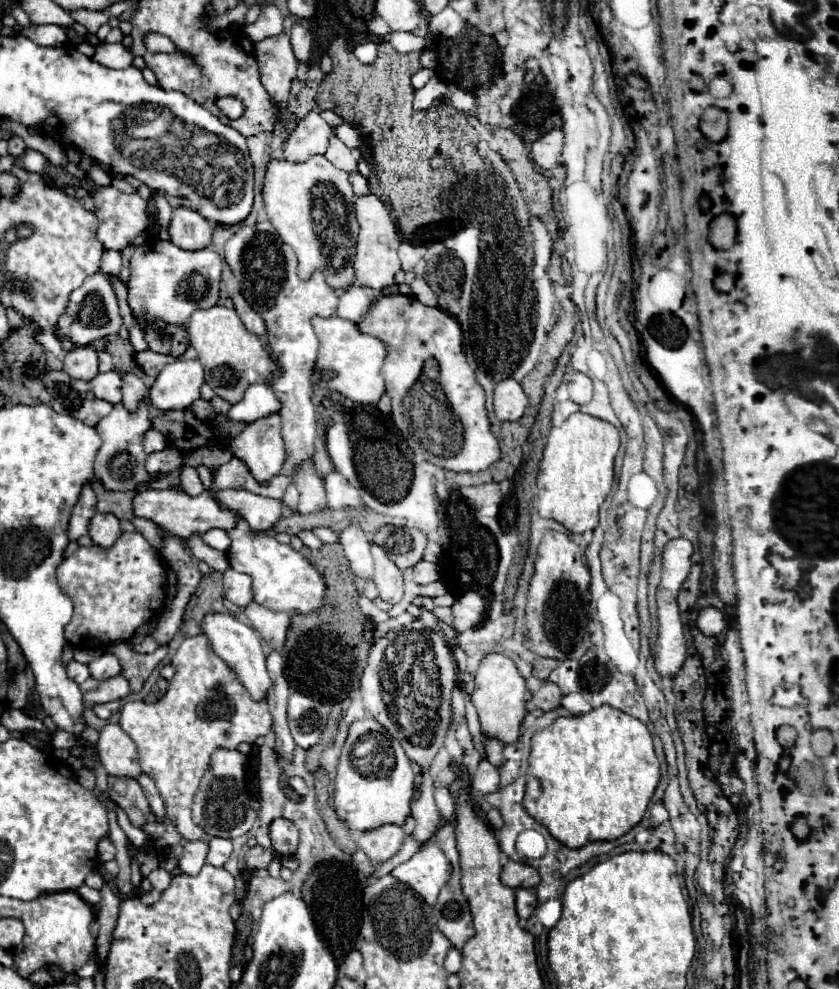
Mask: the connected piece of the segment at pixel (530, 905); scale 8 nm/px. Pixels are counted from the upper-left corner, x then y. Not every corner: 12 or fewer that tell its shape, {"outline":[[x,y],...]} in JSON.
{"outline":[[516,888],[516,910],[520,920],[536,910],[532,888]]}

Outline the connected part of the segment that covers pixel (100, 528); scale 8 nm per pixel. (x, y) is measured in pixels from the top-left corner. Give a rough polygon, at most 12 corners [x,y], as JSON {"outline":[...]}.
{"outline":[[96,512],[88,524],[94,544],[112,546],[120,534],[114,514]]}

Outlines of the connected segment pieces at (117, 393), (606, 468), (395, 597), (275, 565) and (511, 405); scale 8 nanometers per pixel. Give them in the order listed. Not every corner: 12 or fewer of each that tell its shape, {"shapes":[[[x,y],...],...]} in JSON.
{"shapes":[[[116,370],[96,374],[90,388],[96,398],[122,402],[122,378]],[[576,412],[552,428],[538,514],[598,526],[618,430]],[[374,542],[374,582],[380,598],[396,604],[404,594],[402,572]],[[244,520],[230,566],[252,576],[270,610],[312,612],[324,580],[274,536]],[[506,378],[494,390],[498,420],[518,422],[528,396],[516,380]]]}

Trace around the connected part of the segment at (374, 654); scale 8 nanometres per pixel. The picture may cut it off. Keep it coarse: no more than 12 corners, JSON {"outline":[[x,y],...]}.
{"outline":[[414,620],[374,640],[366,710],[422,768],[416,828],[372,876],[436,832],[430,762],[456,688],[440,634]]}

